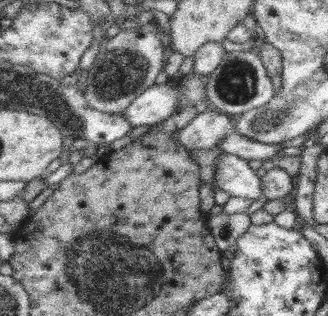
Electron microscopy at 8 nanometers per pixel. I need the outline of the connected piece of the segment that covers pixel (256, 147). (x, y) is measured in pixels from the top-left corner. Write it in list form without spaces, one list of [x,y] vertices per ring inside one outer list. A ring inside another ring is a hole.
[[[237,133],[228,134],[223,140],[220,140],[216,148],[222,149],[225,154],[232,154],[246,162],[250,160],[264,162],[282,150],[277,144],[263,144],[262,142],[249,140]]]

